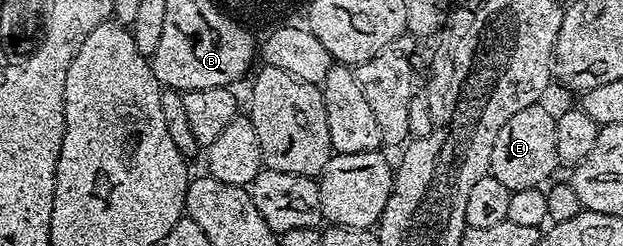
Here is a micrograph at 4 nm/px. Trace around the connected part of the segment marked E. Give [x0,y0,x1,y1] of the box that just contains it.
[489,105,559,191]

